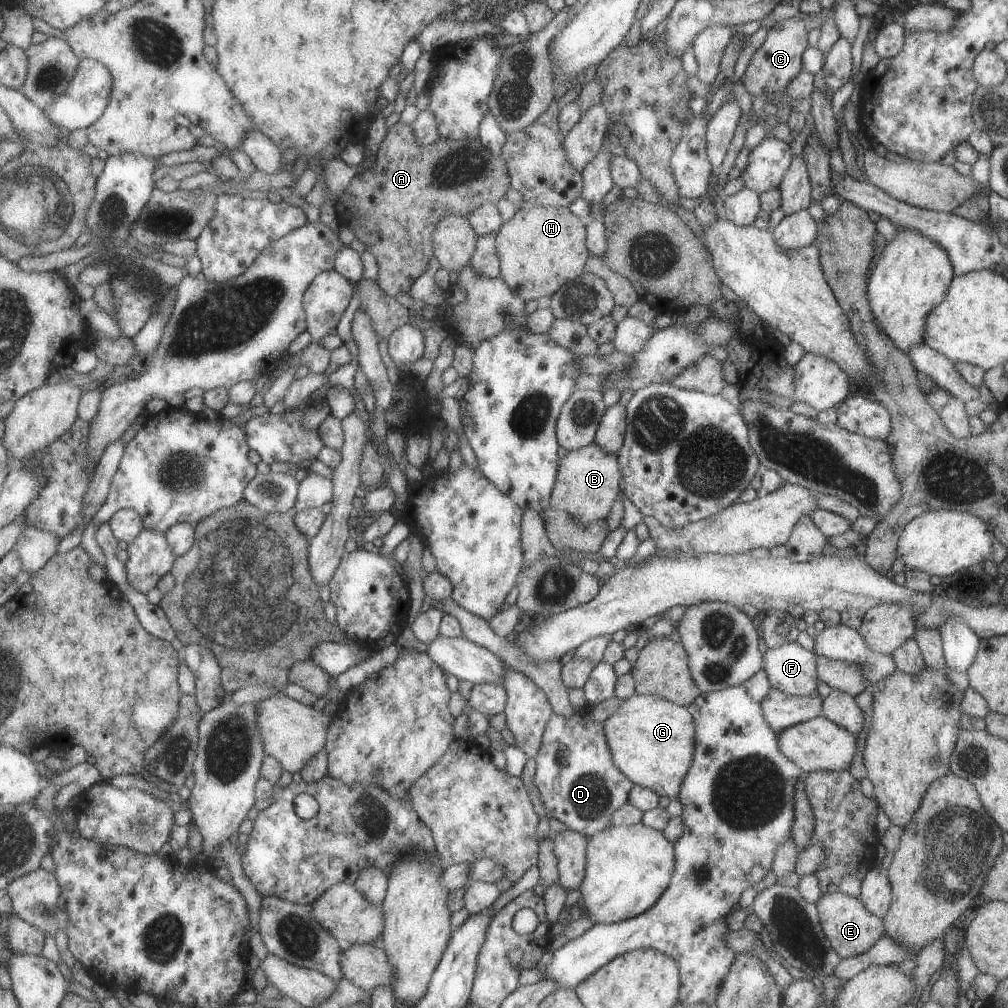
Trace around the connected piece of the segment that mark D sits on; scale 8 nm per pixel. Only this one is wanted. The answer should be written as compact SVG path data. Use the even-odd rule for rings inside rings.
M588 706L575 709L575 713L567 718L555 713L549 717L534 761L536 764L534 785L540 793L546 816L563 822L568 829L586 838L610 826L608 822L611 813L628 801L630 788L634 785L614 765L604 735L604 724L591 720Z

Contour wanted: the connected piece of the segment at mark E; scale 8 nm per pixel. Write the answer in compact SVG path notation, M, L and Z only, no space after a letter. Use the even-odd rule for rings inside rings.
M840 892L822 894L815 906L822 932L830 942L831 948L841 959L864 953L884 934L884 924L881 918L873 916L859 898Z

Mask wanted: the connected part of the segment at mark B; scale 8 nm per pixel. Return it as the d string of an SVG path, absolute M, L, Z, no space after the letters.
M594 442L576 451L569 451L558 464L556 479L550 494L550 506L566 514L581 527L603 522L620 493L618 460L605 454Z

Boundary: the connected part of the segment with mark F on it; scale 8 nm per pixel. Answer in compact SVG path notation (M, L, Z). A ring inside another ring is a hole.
M791 641L767 649L762 655L762 669L771 687L798 697L817 692L816 654L813 651L807 651L796 641Z

